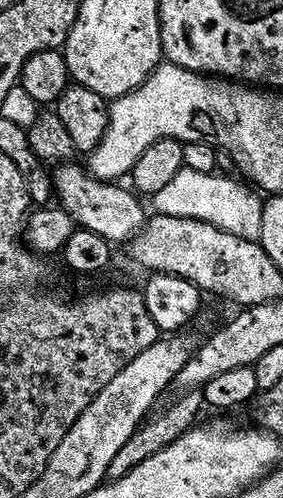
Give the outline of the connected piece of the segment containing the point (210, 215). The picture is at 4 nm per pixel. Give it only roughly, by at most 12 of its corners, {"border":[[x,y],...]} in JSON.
{"border":[[181,168],[153,211],[259,239],[265,199],[220,172]]}

